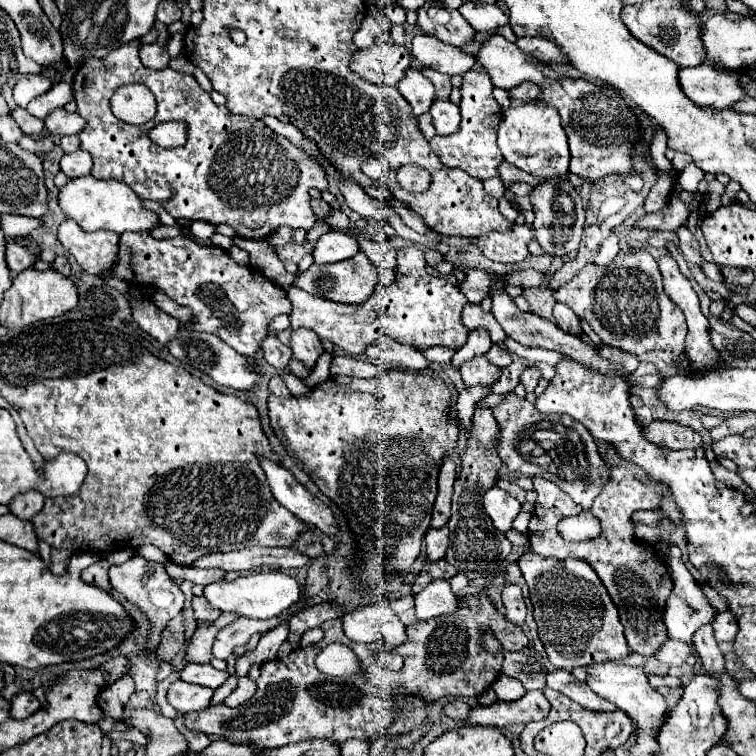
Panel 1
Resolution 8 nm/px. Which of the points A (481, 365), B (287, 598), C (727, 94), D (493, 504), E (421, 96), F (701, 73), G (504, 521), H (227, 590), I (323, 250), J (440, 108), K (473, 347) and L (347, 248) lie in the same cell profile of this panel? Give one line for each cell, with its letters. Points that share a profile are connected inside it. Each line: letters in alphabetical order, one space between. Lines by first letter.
A
B H
C F
D G
E
I L
J
K

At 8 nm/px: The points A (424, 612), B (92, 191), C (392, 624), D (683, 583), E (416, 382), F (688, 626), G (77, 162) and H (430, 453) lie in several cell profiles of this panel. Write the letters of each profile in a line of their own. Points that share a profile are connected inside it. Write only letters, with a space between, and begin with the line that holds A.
A
B
C
D F
E H
G

